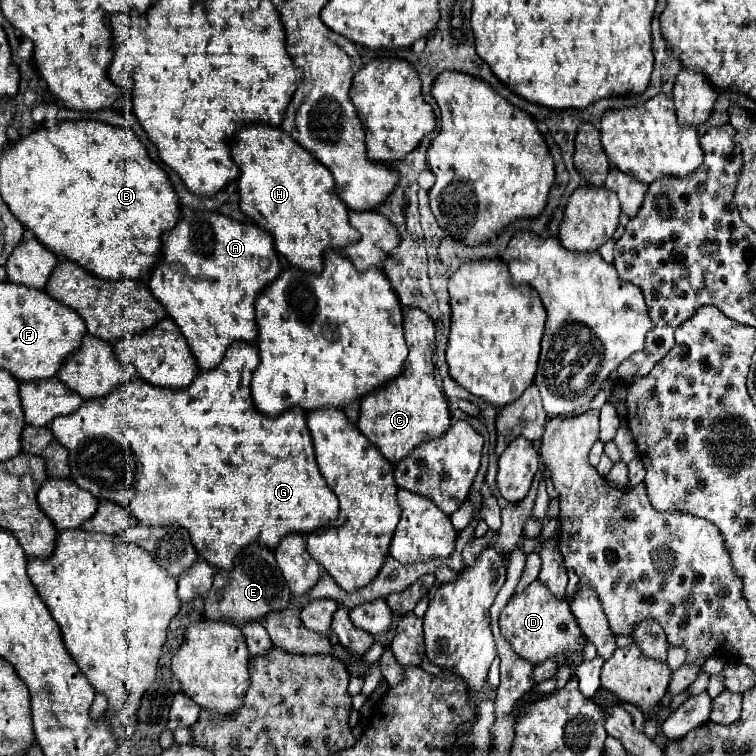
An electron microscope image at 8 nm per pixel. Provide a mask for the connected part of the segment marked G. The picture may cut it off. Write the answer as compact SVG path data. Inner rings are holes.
M237 340L233 342L221 364L215 366L213 370L199 370L199 374L195 376L195 380L187 386L187 388L163 388L163 386L153 386L141 378L135 378L127 384L119 384L113 392L109 392L103 398L91 398L91 400L83 400L83 404L79 406L79 410L75 410L73 414L65 414L65 416L57 416L51 422L51 432L57 438L59 444L63 444L69 450L69 466L71 466L71 478L85 490L89 490L95 498L99 500L113 500L119 502L121 506L127 508L127 512L131 516L135 516L139 522L143 524L179 524L183 528L189 530L191 542L195 546L195 550L213 566L217 568L231 568L235 554L239 552L239 548L247 546L249 542L259 542L263 546L275 548L279 544L279 540L291 532L303 532L309 534L311 530L329 524L331 520L335 520L337 512L339 512L339 504L337 504L337 496L335 492L327 486L325 478L321 476L317 462L315 462L315 452L313 452L313 444L309 440L309 430L307 430L306 415L299 407L294 407L279 416L265 416L263 412L259 412L251 400L251 390L249 390L249 382L251 382L251 372L257 368L257 348L245 340Z

